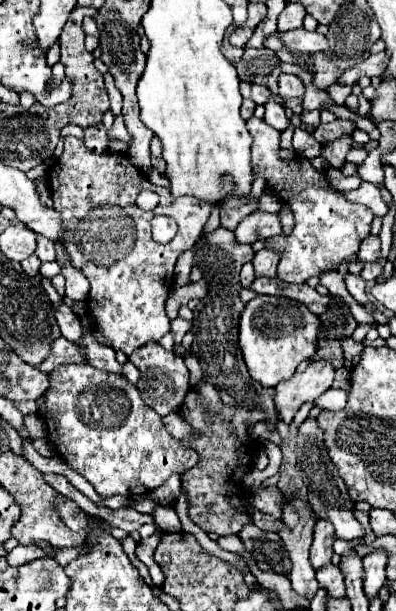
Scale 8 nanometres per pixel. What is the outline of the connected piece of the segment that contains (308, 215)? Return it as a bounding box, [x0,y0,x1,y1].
[247,117,373,283]

